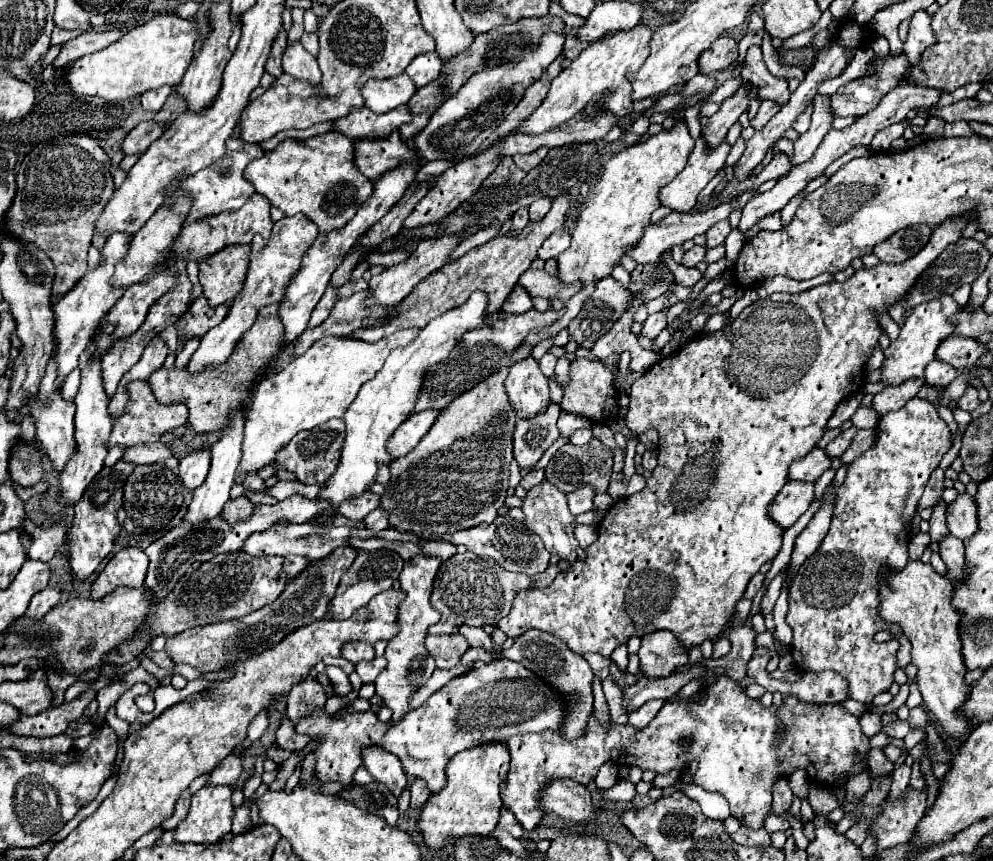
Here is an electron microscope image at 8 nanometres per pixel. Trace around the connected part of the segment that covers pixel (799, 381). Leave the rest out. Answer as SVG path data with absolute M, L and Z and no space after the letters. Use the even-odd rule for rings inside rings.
M966 214L950 218L946 222L942 222L940 226L934 228L930 242L910 260L902 262L902 264L876 264L874 268L862 268L858 270L852 278L848 278L846 282L830 282L830 284L822 284L816 288L810 288L802 294L772 294L768 298L760 298L754 304L750 304L734 322L732 326L722 332L714 332L714 334L704 334L704 336L696 336L690 344L680 346L678 350L674 350L670 356L666 356L664 360L658 360L648 372L642 374L642 378L638 378L632 384L632 394L630 394L630 406L628 412L624 416L624 422L630 430L638 432L638 430L658 430L658 466L652 470L652 476L646 480L646 486L624 498L618 500L604 516L604 520L598 524L598 540L586 548L586 560L584 562L576 562L568 568L566 574L558 574L554 578L554 582L548 588L532 588L526 592L520 592L520 596L514 600L514 608L512 612L500 620L500 628L506 632L506 636L516 638L522 632L526 632L528 628L538 628L538 630L546 630L546 632L554 632L558 638L566 640L566 644L570 646L570 650L574 650L576 654L588 654L588 652L598 652L602 656L610 656L612 650L618 644L624 644L630 636L644 636L646 632L654 632L654 630L670 630L674 632L682 644L686 644L686 648L690 648L692 644L702 644L706 638L716 638L718 634L722 634L734 614L734 606L736 602L742 598L750 578L760 570L760 566L764 562L770 562L782 546L782 536L784 536L784 528L780 524L776 524L770 514L768 514L768 506L772 504L772 500L776 498L776 494L782 490L782 486L788 482L788 468L794 460L804 458L812 448L816 448L818 440L824 434L824 428L830 420L830 416L834 414L836 406L852 392L858 392L858 388L864 386L864 364L868 362L868 358L872 356L874 348L878 346L878 338L882 334L882 326L876 318L876 312L888 312L888 308L896 302L900 302L910 288L914 288L914 284L918 282L918 278L922 276L922 272L940 256L940 252L954 240L960 240L964 228L968 226L970 218L966 218ZM788 306L792 306L798 312L790 312Z

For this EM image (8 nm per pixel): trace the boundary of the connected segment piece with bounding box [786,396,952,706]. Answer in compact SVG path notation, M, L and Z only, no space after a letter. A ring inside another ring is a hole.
M912 398L904 408L888 412L880 418L878 440L876 444L856 458L850 468L844 484L838 488L834 498L834 512L830 532L826 534L820 548L802 564L798 576L794 578L788 590L790 610L786 614L786 624L794 630L792 654L798 658L796 666L800 672L820 674L824 670L834 670L848 682L848 698L858 700L866 706L872 704L874 696L886 692L894 682L896 652L900 648L898 638L902 636L900 628L886 624L878 612L878 572L882 566L904 568L908 560L908 542L910 542L910 522L916 512L918 500L928 484L932 470L940 464L942 456L952 448L952 434L946 422L938 416L936 408L922 400ZM880 630L892 632L888 642L874 642L874 634Z

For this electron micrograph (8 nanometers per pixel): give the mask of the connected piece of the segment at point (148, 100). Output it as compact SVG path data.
M162 86L162 88L156 88L156 90L148 90L140 96L140 104L150 110L150 112L156 112L162 108L162 104L166 102L166 98L172 94L172 88L170 86Z

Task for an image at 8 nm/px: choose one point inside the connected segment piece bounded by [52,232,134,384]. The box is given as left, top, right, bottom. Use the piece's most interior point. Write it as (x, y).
(75, 313)

